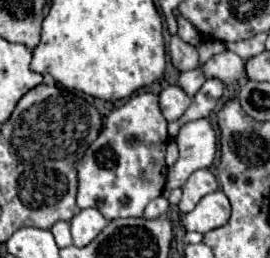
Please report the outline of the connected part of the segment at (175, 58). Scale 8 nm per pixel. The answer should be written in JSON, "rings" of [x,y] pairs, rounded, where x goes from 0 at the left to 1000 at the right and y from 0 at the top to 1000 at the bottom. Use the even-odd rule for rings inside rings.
{"rings":[[[641,140],[641,147],[633,147],[626,209],[633,209],[633,248],[641,248],[663,279],[693,279],[693,271],[737,264],[737,209],[730,209],[722,178],[678,163],[663,140]]]}

